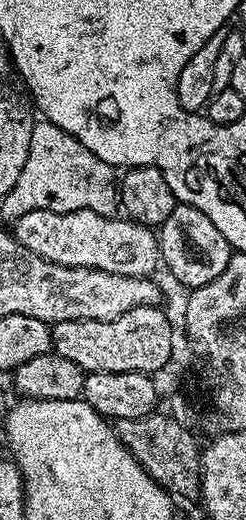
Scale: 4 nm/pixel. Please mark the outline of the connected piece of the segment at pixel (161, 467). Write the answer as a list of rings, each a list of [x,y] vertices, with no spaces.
[[[153,413],[141,419],[115,420],[116,436],[126,445],[132,456],[144,466],[148,475],[169,495],[184,499],[196,499],[200,493],[201,444],[196,444],[191,426],[173,419],[171,414]]]

